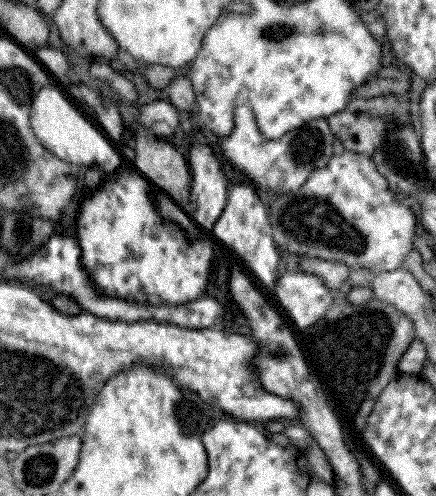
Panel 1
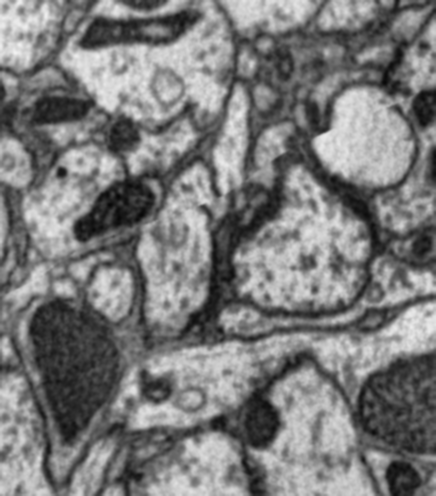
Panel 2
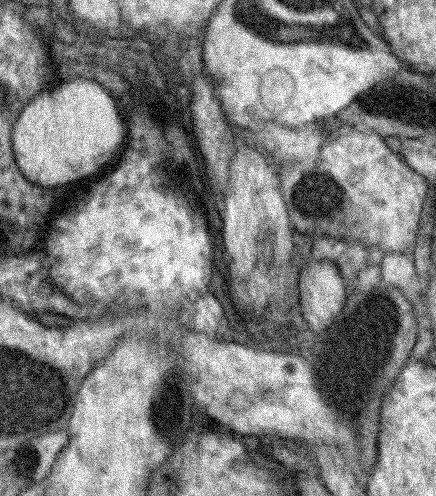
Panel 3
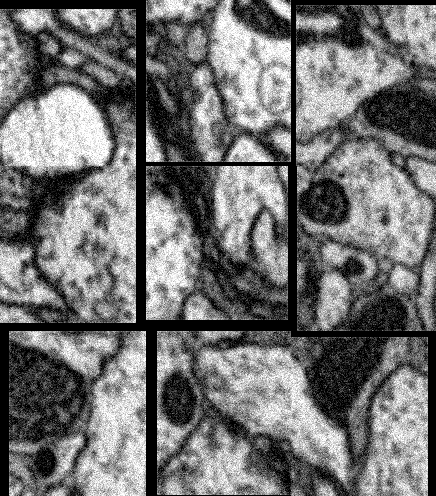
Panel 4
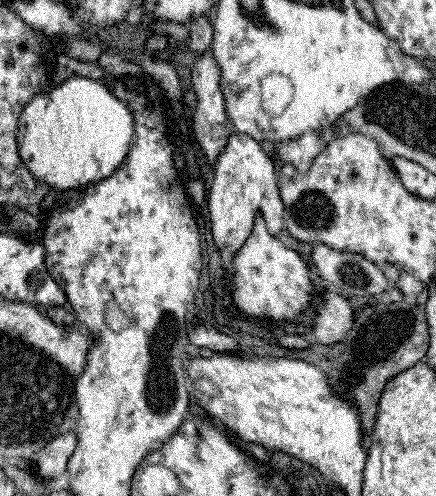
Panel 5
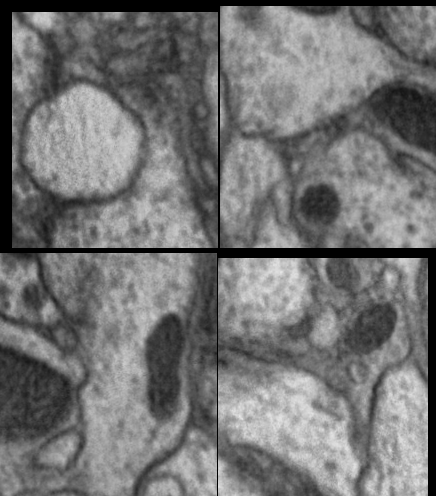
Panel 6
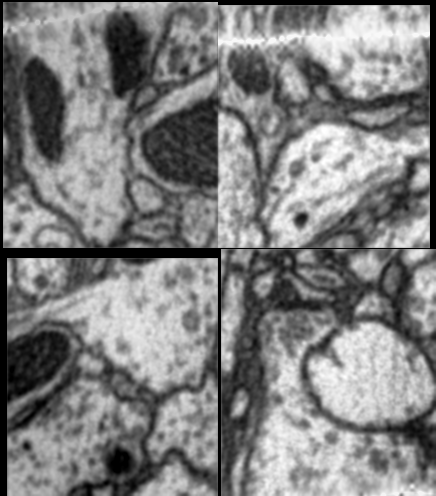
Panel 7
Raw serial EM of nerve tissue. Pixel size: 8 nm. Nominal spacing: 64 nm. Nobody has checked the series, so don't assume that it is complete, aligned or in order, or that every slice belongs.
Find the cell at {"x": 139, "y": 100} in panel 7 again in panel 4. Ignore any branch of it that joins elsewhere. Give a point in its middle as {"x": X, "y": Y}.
{"x": 52, "y": 317}

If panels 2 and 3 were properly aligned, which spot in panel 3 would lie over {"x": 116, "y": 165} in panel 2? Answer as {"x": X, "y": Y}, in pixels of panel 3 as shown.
{"x": 327, "y": 158}

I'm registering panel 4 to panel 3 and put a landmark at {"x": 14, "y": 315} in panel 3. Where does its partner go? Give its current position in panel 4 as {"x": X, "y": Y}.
{"x": 12, "y": 307}

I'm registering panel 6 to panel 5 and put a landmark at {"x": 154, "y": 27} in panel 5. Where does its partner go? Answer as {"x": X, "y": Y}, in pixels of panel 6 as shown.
{"x": 161, "y": 34}

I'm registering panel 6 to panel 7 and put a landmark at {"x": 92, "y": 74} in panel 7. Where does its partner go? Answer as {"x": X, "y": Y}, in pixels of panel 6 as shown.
{"x": 116, "y": 325}

